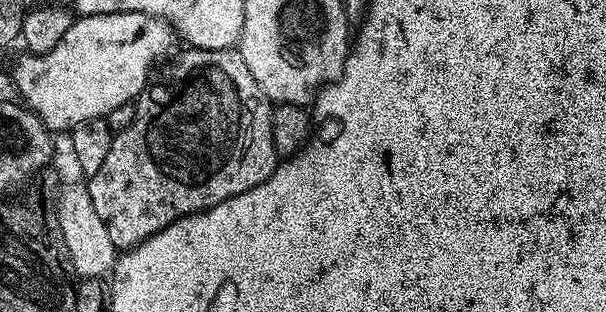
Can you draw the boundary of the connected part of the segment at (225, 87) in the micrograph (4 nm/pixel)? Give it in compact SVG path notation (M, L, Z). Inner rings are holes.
M183 48L183 51L179 55L177 54L158 67L157 73L148 81L146 88L139 93L135 102L136 116L134 116L133 122L123 131L115 134L113 144L109 148L109 156L105 156L105 164L101 164L101 169L90 175L89 181L86 183L89 196L93 200L93 208L97 208L97 216L101 216L101 221L105 224L106 231L109 232L109 240L113 242L116 251L119 252L141 245L149 236L161 232L169 224L173 224L185 216L213 208L233 196L241 196L241 192L249 192L249 188L257 188L257 184L269 180L269 176L277 165L277 155L273 148L273 128L271 127L272 103L261 92L257 80L253 80L253 76L249 76L249 68L245 68L245 60L241 60L238 49L196 50Z

